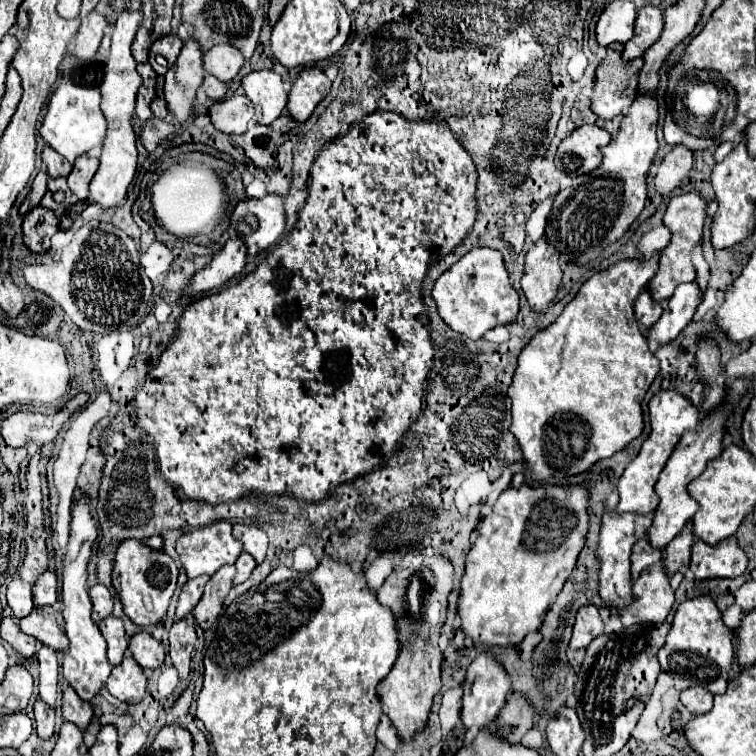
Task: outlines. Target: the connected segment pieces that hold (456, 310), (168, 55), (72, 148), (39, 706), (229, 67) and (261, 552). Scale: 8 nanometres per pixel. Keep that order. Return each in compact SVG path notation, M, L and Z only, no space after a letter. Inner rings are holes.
M471 249L451 269L447 269L433 287L441 319L469 339L481 339L485 331L497 325L511 325L519 313L519 293L509 281L503 255L495 249Z
M175 33L165 35L165 37L161 37L161 39L157 39L157 41L153 43L149 63L153 65L153 69L157 71L157 75L165 75L165 71L167 71L167 69L165 69L165 67L161 67L161 65L157 65L155 57L157 57L157 55L163 55L163 57L167 59L169 67L173 67L173 65L175 65L175 61L177 61L177 55L179 55L179 51L181 51L181 45L183 45L183 41L181 41Z
M61 83L47 105L47 115L43 117L39 135L43 137L45 143L49 143L49 147L53 147L57 153L61 153L65 159L69 159L71 163L89 153L93 147L103 143L105 137L105 117L99 109L99 101L101 101L101 93L99 89L89 89L89 87L81 87L75 83Z
M37 699L35 705L35 725L37 725L37 733L41 739L49 739L53 735L53 727L55 727L55 709L45 705L45 701Z
M215 45L203 55L205 73L217 77L227 85L237 77L243 63L245 63L243 55L233 45Z
M233 525L233 537L241 541L243 549L255 557L257 563L265 559L265 549L267 549L267 535L255 525Z

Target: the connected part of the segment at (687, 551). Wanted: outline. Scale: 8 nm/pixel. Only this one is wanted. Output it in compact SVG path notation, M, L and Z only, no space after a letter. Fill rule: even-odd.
M691 521L685 525L685 529L665 547L663 555L663 569L669 577L673 577L677 571L685 573L689 569L689 557L691 557L691 545L695 541Z

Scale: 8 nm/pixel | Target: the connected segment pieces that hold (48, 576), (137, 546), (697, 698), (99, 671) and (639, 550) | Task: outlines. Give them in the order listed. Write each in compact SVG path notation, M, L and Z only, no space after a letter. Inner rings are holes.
M45 571L33 585L33 601L35 605L53 605L57 601L57 575Z
M127 539L119 545L113 561L113 587L117 589L117 595L123 603L125 615L139 627L149 627L155 625L163 619L167 613L169 601L175 593L175 583L177 583L177 567L173 559L163 553L155 551L147 545L143 545L137 539Z
M695 685L681 693L681 703L691 711L691 715L703 715L713 707L713 695L707 689Z
M81 499L73 509L71 509L71 535L69 535L69 545L67 545L67 555L63 559L65 571L63 571L63 617L65 617L65 631L69 637L69 651L65 653L63 659L63 677L69 681L69 685L77 691L77 695L83 701L91 701L99 689L105 685L109 673L111 673L111 665L107 659L107 643L97 627L97 623L91 619L93 615L93 603L89 597L89 589L87 589L87 561L91 557L91 543L97 537L95 531L95 523L89 515L89 507L87 507L87 499Z
M647 537L635 543L633 553L631 553L631 575L633 575L633 579L637 579L641 575L641 571L647 569L649 565L659 565L659 563L661 563L661 549L659 547L653 547Z

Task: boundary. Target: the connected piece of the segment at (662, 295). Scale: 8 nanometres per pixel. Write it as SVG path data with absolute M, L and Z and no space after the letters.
M691 191L691 193L685 193L685 195L673 197L673 199L669 201L669 207L667 207L667 213L665 213L665 217L663 217L663 223L671 229L673 237L671 237L669 245L663 249L661 259L659 259L659 269L657 269L655 277L653 277L651 283L649 283L649 291L651 291L651 295L653 295L657 301L669 299L679 283L695 281L697 271L695 271L695 267L693 267L693 263L691 263L691 253L693 253L693 249L701 243L705 219L707 219L707 201L705 201L697 191Z

